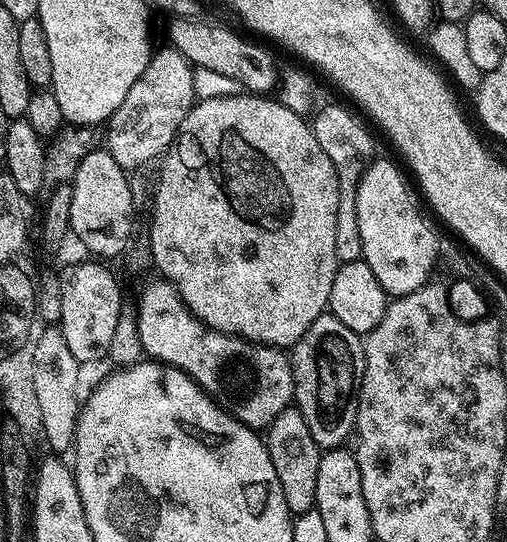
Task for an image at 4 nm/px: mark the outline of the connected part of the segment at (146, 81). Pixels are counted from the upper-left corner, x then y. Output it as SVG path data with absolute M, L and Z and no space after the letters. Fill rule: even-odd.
M163 46L163 49L152 51L149 66L145 74L133 82L125 102L106 121L106 151L124 170L139 168L150 160L158 161L170 148L185 114L197 103L196 69L175 48Z

